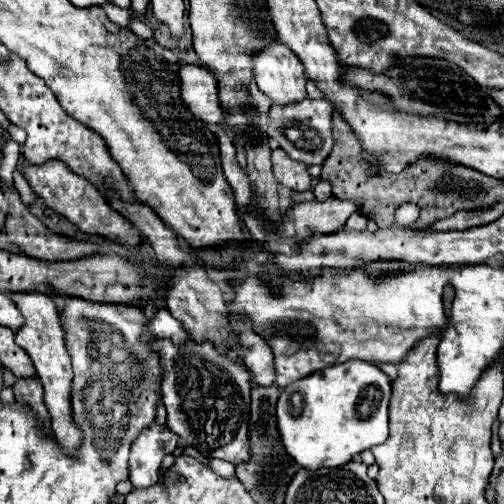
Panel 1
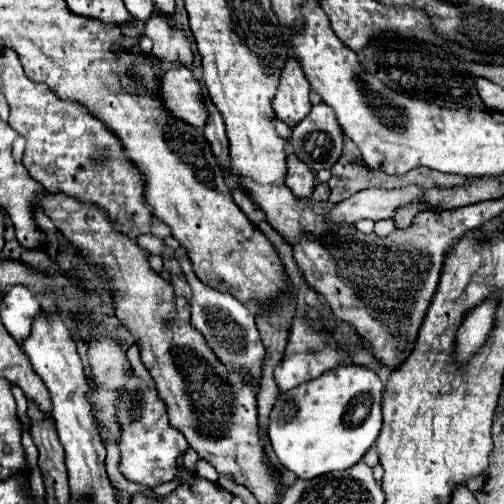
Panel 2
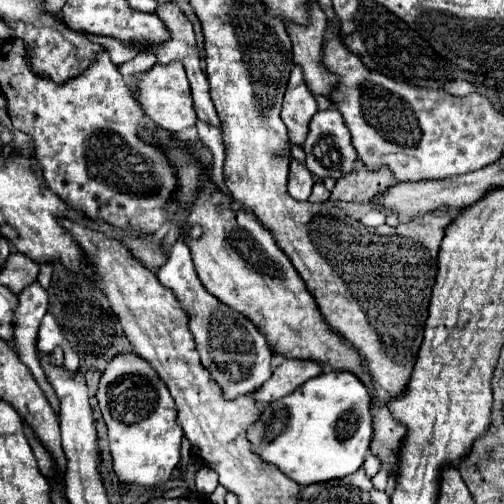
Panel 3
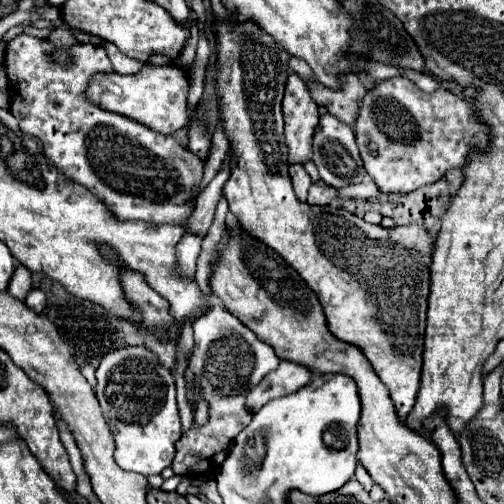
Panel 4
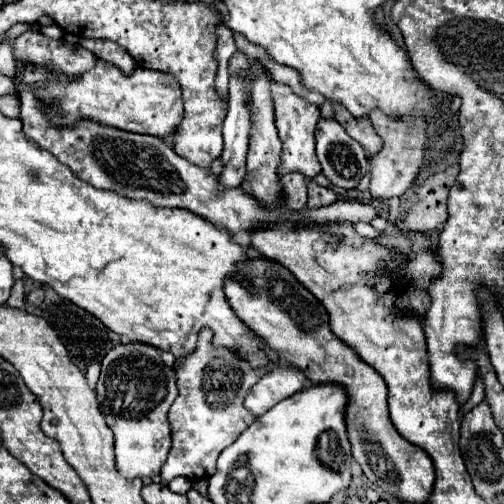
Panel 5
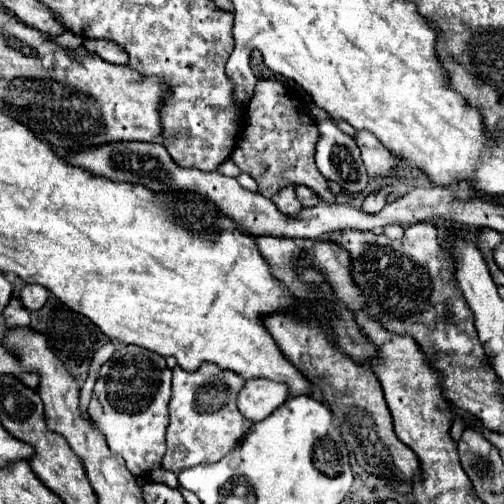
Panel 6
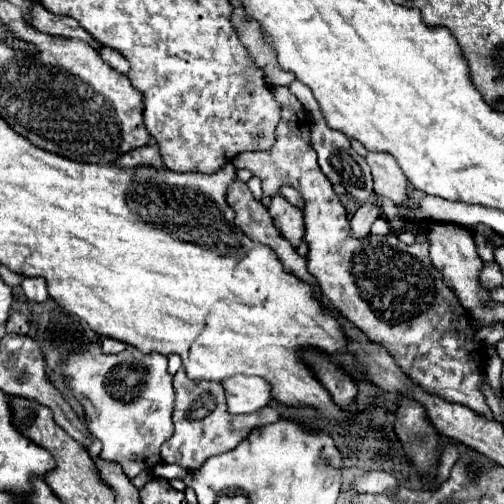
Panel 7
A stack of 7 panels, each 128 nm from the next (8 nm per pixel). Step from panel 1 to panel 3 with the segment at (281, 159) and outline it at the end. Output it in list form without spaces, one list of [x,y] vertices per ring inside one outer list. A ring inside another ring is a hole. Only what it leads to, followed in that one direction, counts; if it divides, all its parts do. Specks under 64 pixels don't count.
[[[292,160],[290,162],[290,176],[288,176],[288,192],[292,194],[292,198],[294,200],[308,200],[312,186],[314,186],[312,172],[308,172],[308,168],[302,162]]]

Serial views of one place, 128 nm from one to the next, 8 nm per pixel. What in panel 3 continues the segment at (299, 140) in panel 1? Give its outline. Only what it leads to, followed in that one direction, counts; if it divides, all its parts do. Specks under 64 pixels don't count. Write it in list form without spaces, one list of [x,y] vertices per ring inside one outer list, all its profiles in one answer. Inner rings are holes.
[[[328,108],[324,112],[316,112],[312,122],[310,122],[310,132],[304,142],[304,152],[306,152],[306,166],[312,174],[318,178],[334,178],[340,180],[342,176],[350,174],[356,170],[358,154],[350,142],[350,130],[344,124],[342,114],[336,108]]]

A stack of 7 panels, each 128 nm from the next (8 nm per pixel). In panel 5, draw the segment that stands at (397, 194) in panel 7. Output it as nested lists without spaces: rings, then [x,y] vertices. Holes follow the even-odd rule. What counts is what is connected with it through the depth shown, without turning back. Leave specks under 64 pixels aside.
[[[334,104],[336,108],[336,120],[344,126],[344,130],[364,148],[366,156],[372,158],[374,154],[380,152],[382,148],[382,138],[376,134],[374,126],[370,124],[370,120],[356,120],[350,112],[346,112],[344,106]]]

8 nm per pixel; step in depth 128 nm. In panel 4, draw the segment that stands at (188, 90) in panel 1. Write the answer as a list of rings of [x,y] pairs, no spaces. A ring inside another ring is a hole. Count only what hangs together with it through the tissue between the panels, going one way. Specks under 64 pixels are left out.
[[[144,64],[142,70],[132,76],[120,76],[116,72],[96,74],[88,82],[86,98],[108,112],[140,122],[158,134],[174,134],[176,130],[188,124],[188,104],[186,104],[188,88],[190,82],[186,80],[186,74],[178,66]]]

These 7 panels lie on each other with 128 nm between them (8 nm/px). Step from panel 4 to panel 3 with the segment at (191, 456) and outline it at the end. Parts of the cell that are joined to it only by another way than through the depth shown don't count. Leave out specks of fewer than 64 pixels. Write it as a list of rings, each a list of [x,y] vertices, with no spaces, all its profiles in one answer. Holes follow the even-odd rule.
[[[192,226],[184,236],[176,240],[176,244],[170,248],[168,262],[156,272],[156,276],[162,286],[174,292],[182,308],[190,314],[190,332],[194,334],[202,366],[210,370],[210,378],[218,382],[224,400],[234,400],[238,396],[252,394],[256,388],[260,388],[260,384],[264,384],[272,376],[272,350],[264,336],[258,332],[254,324],[250,324],[248,318],[244,318],[230,306],[222,304],[200,284],[200,278],[194,270],[194,262],[190,256],[190,248],[184,242],[186,236],[200,238],[202,236],[200,226]],[[226,384],[230,386],[234,384],[240,388],[226,388]]]

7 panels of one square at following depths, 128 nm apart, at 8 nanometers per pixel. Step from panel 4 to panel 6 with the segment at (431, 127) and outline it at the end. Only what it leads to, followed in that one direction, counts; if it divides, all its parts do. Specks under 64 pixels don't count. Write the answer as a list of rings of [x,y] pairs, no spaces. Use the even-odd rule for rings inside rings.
[[[372,192],[366,196],[364,204],[362,204],[362,212],[364,214],[376,214],[384,208],[386,204],[386,198],[388,198],[388,192]]]

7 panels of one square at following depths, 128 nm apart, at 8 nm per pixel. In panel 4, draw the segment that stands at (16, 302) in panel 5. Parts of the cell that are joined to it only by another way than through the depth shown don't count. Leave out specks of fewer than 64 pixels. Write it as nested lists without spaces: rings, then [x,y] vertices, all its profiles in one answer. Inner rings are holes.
[[[18,266],[18,268],[14,270],[12,280],[10,280],[8,292],[10,292],[14,298],[24,300],[24,298],[26,298],[26,294],[30,292],[30,288],[32,288],[32,280],[30,280],[30,272],[28,272],[28,268]]]

